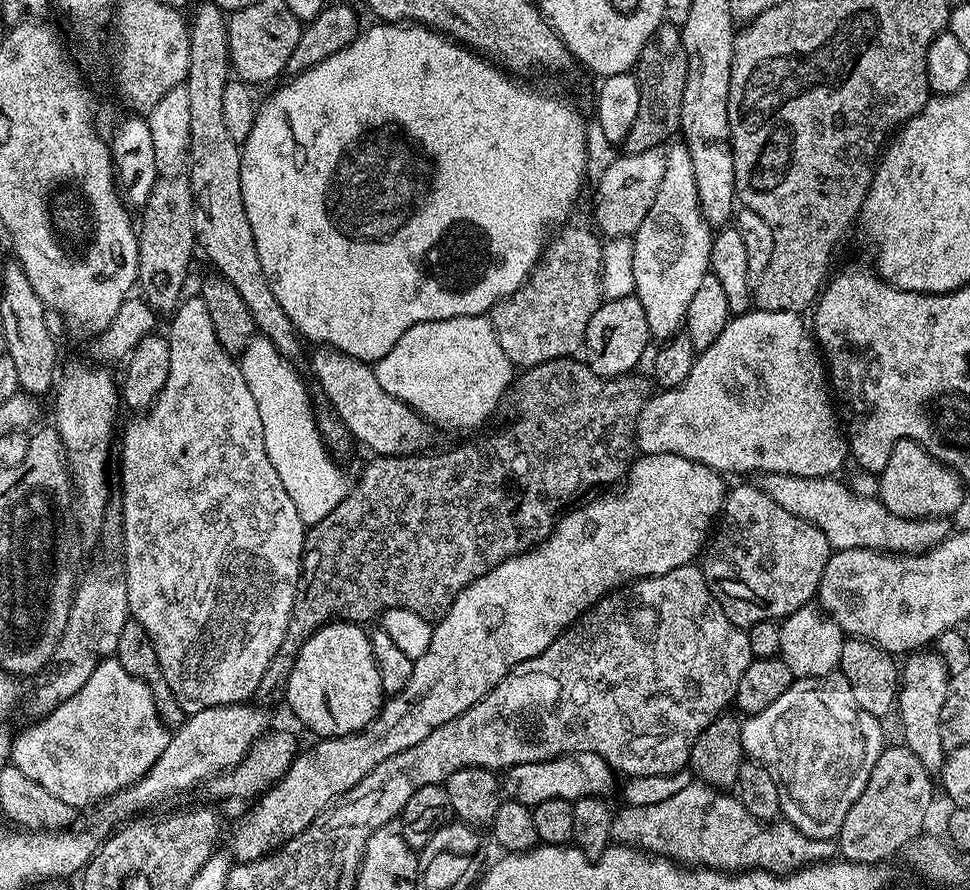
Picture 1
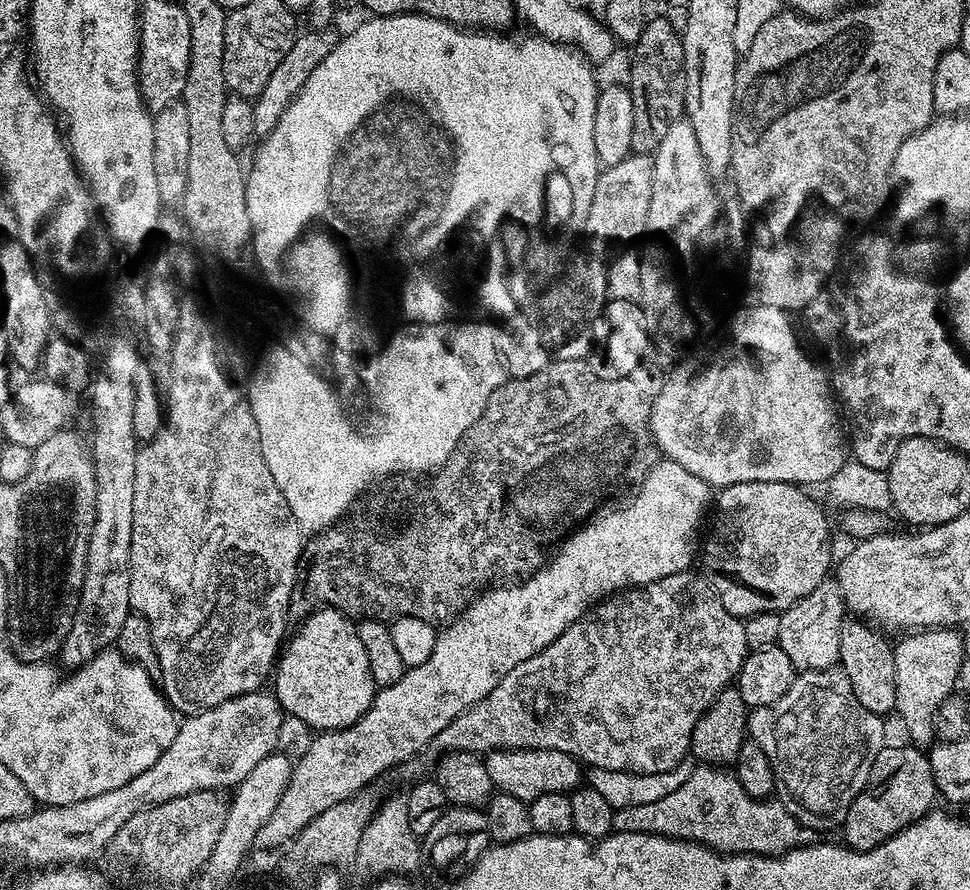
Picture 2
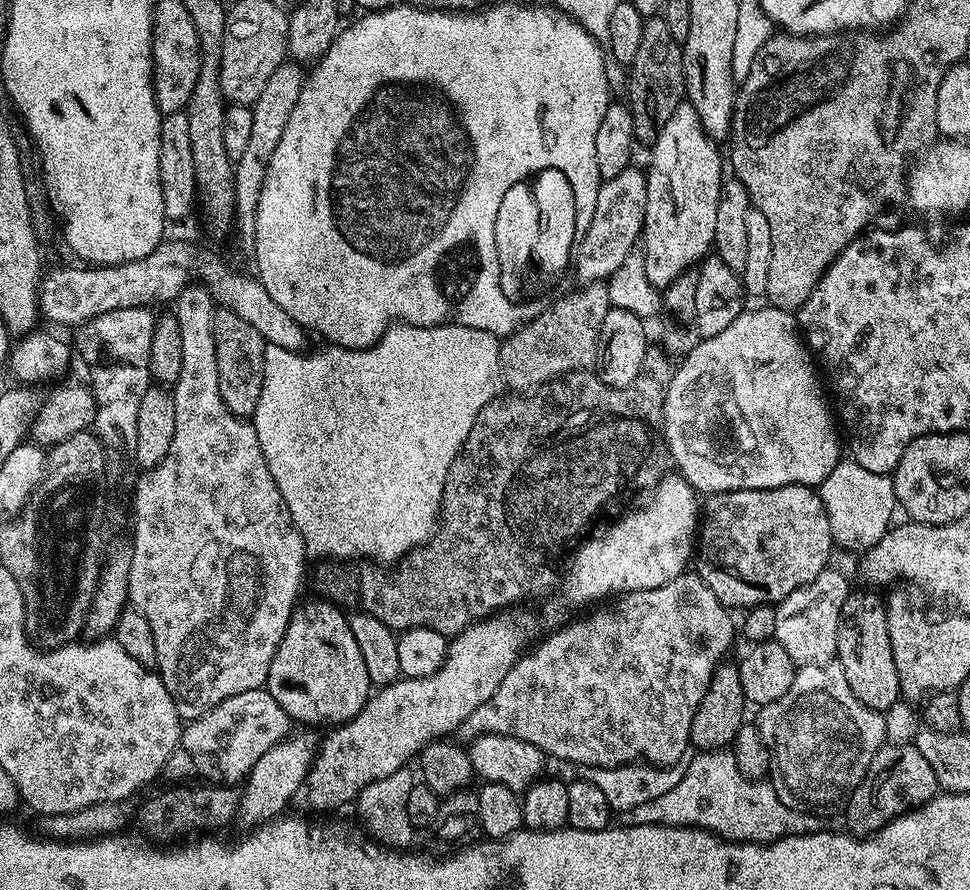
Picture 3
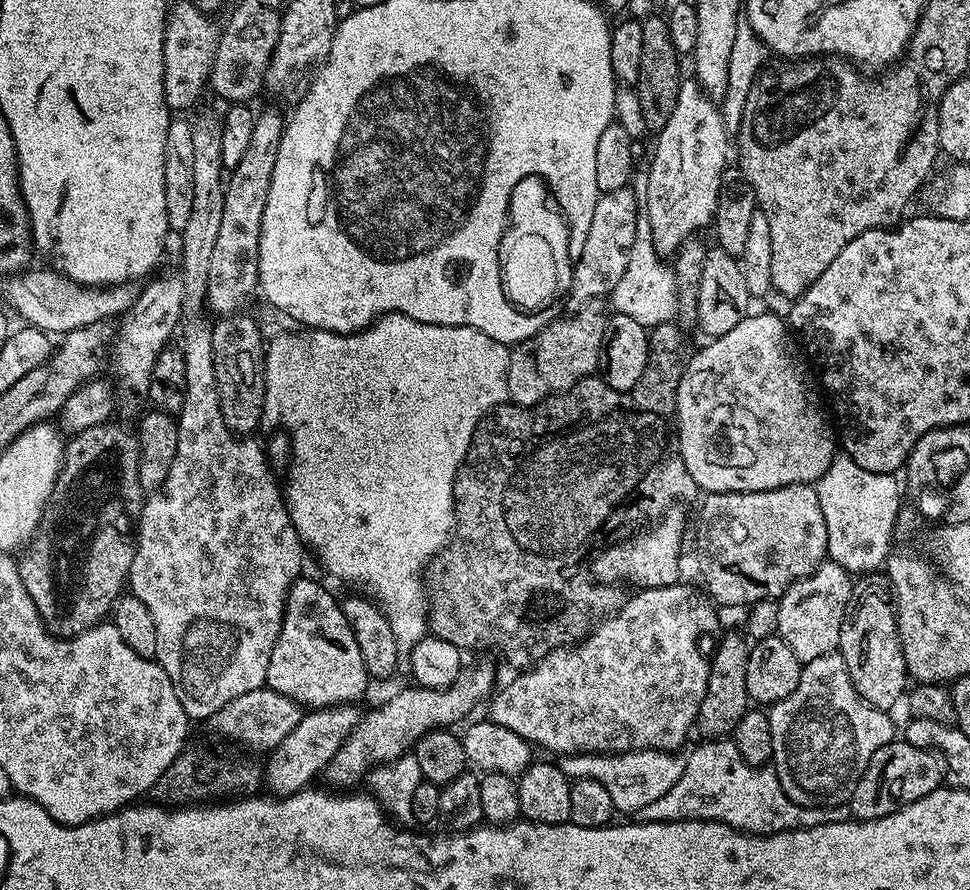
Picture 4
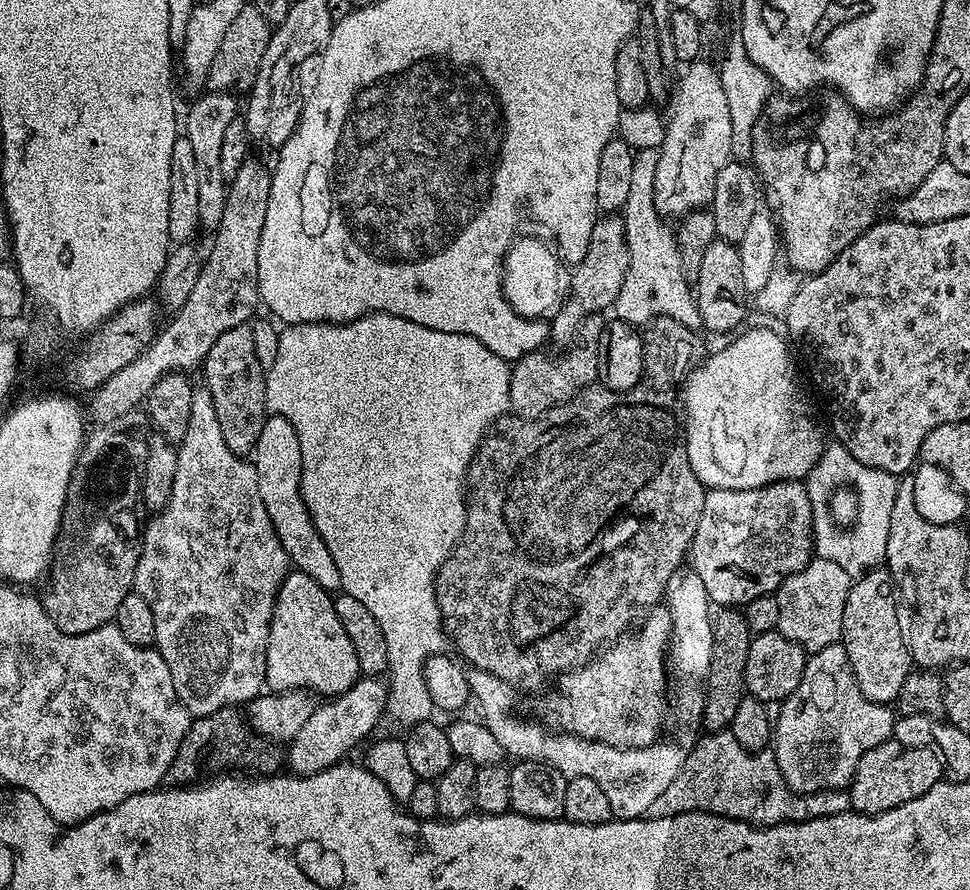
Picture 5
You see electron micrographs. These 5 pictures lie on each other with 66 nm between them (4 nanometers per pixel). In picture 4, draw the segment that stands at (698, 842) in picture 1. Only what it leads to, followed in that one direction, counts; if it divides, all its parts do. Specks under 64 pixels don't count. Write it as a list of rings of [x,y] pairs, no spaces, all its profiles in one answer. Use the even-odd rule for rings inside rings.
[[[721,738],[711,742],[700,742],[693,751],[689,751],[685,773],[678,782],[663,794],[662,798],[655,799],[650,806],[645,806],[639,812],[641,821],[650,820],[716,820],[739,832],[751,832],[753,836],[773,836],[779,832],[793,832],[799,828],[822,826],[830,822],[846,822],[853,819],[851,807],[848,804],[834,806],[802,806],[794,802],[782,790],[782,782],[778,782],[775,771],[771,767],[751,768],[738,754],[738,746],[731,738]]]

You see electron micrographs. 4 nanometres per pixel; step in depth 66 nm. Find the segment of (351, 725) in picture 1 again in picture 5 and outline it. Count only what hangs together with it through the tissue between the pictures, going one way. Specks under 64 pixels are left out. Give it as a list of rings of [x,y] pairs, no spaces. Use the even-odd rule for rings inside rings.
[[[289,571],[274,602],[265,685],[276,694],[307,690],[324,698],[335,698],[349,692],[361,676],[354,646],[346,630],[342,630],[342,622],[338,622],[335,599],[310,574]]]

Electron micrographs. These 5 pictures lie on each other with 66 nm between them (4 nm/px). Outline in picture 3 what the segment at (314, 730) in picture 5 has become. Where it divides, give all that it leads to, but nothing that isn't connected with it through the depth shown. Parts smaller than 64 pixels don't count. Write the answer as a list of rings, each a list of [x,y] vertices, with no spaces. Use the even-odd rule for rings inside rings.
[[[304,730],[301,736],[292,734],[279,740],[274,746],[270,746],[270,750],[266,750],[266,754],[262,754],[262,758],[258,758],[258,762],[254,762],[242,784],[239,823],[248,824],[244,826],[264,824],[268,820],[276,819],[287,809],[284,807],[288,803],[291,805],[295,801],[296,792],[302,786],[310,766],[315,762],[318,751],[318,740],[308,732],[311,731]]]

